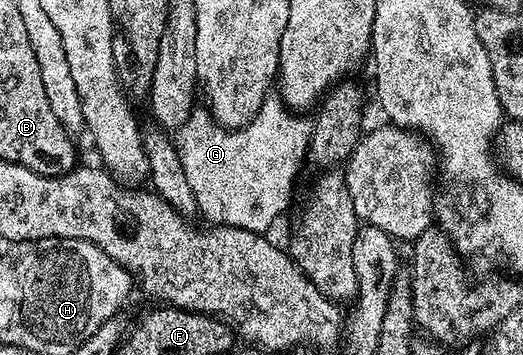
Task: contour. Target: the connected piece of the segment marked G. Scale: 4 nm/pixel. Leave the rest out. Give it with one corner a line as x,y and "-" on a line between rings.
270,94
261,103
253,121
242,128
225,128
214,120
208,107
197,106
189,113
189,119
176,129
175,143
183,174
187,174
191,194
195,194
198,213
202,217
205,215
210,225
242,228
262,234
270,231
268,228
280,218
281,211
293,196
293,182
301,162
306,161
309,138
313,135
313,120
300,120
297,116
300,115
286,108
280,95

